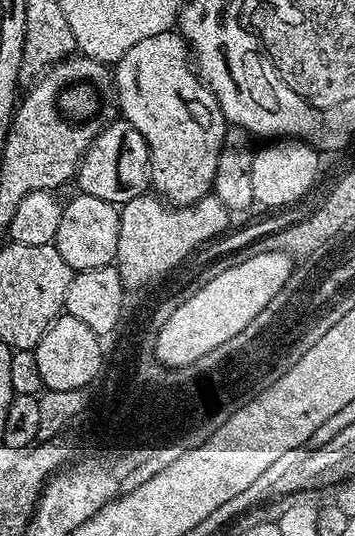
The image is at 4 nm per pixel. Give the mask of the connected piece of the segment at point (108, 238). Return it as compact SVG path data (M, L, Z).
M78 192L76 196L62 204L59 231L55 231L53 240L59 255L63 255L63 263L70 265L74 271L114 264L119 247L120 208L107 203L107 199L95 199L95 195Z

